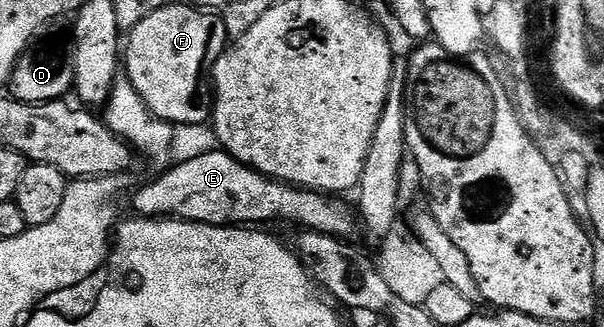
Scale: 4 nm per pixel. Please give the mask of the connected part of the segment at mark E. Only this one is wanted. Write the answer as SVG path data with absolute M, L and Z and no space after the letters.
M214 148L214 150L209 150L206 154L197 154L194 158L189 158L186 162L181 162L176 166L176 164L170 165L168 169L164 172L158 173L158 176L154 182L149 182L146 186L141 186L133 194L133 210L134 215L143 218L160 218L162 220L173 220L177 219L183 222L198 222L204 226L236 226L238 228L249 228L254 224L265 224L261 222L273 222L278 218L281 222L294 222L295 225L301 226L302 231L314 230L320 234L331 234L334 236L349 236L349 233L353 230L353 222L355 226L355 214L349 211L349 206L337 196L330 196L328 194L322 194L316 190L302 190L300 186L291 186L287 182L278 182L276 178L268 178L265 174L260 174L258 170L253 170L250 166L245 166L239 160L232 158L230 154L225 153L224 150L220 148Z

